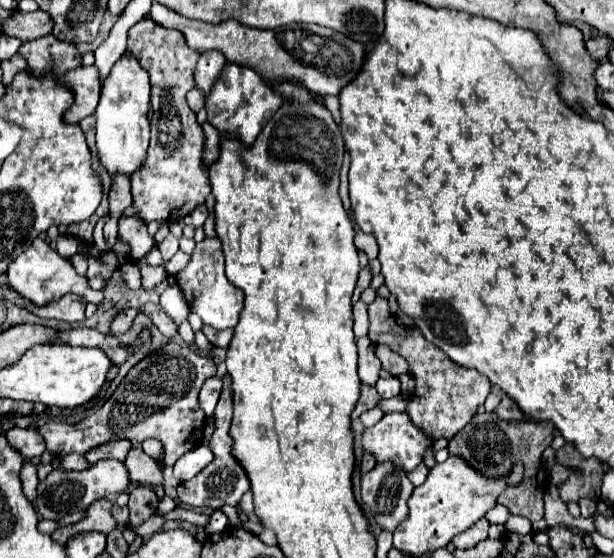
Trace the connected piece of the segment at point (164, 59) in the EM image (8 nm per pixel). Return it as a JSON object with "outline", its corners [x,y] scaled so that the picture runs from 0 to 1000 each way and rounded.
{"outline":[[[241,29],[208,54],[205,93],[218,100],[244,133],[251,208],[244,215],[248,247],[241,283],[235,297],[215,315],[218,369],[207,373],[200,385],[228,384],[235,398],[296,394],[319,369],[332,366],[336,351],[342,348],[339,305],[329,294],[336,244],[329,226],[319,219],[319,204],[303,186],[303,165],[316,158],[313,129],[326,97],[303,82],[300,65],[290,54],[267,50]]]}

